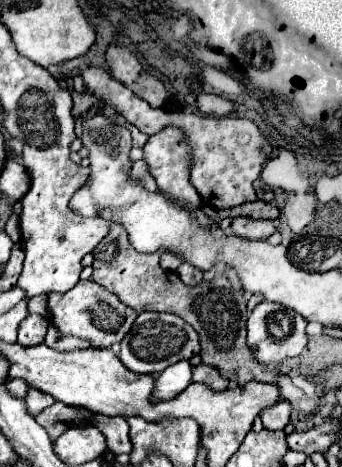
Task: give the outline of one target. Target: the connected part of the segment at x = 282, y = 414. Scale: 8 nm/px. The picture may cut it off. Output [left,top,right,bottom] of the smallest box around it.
[260,399,290,429]

